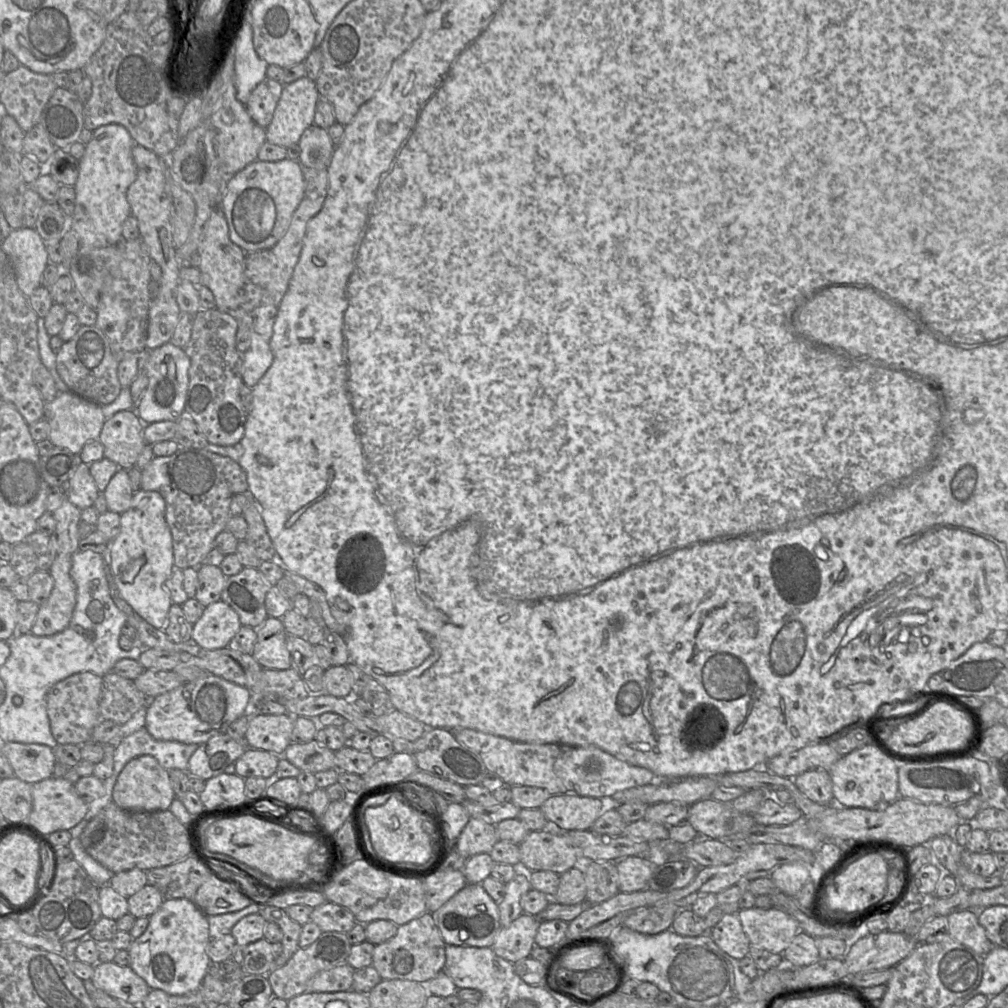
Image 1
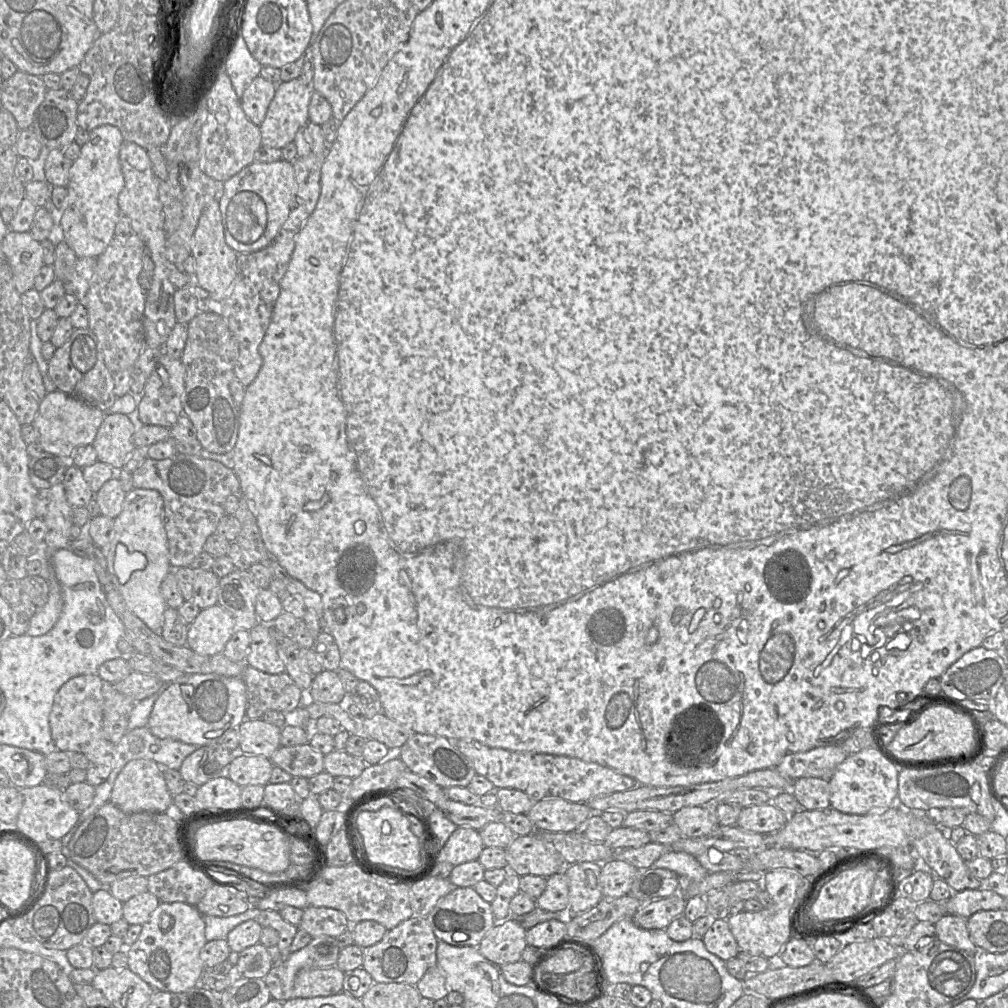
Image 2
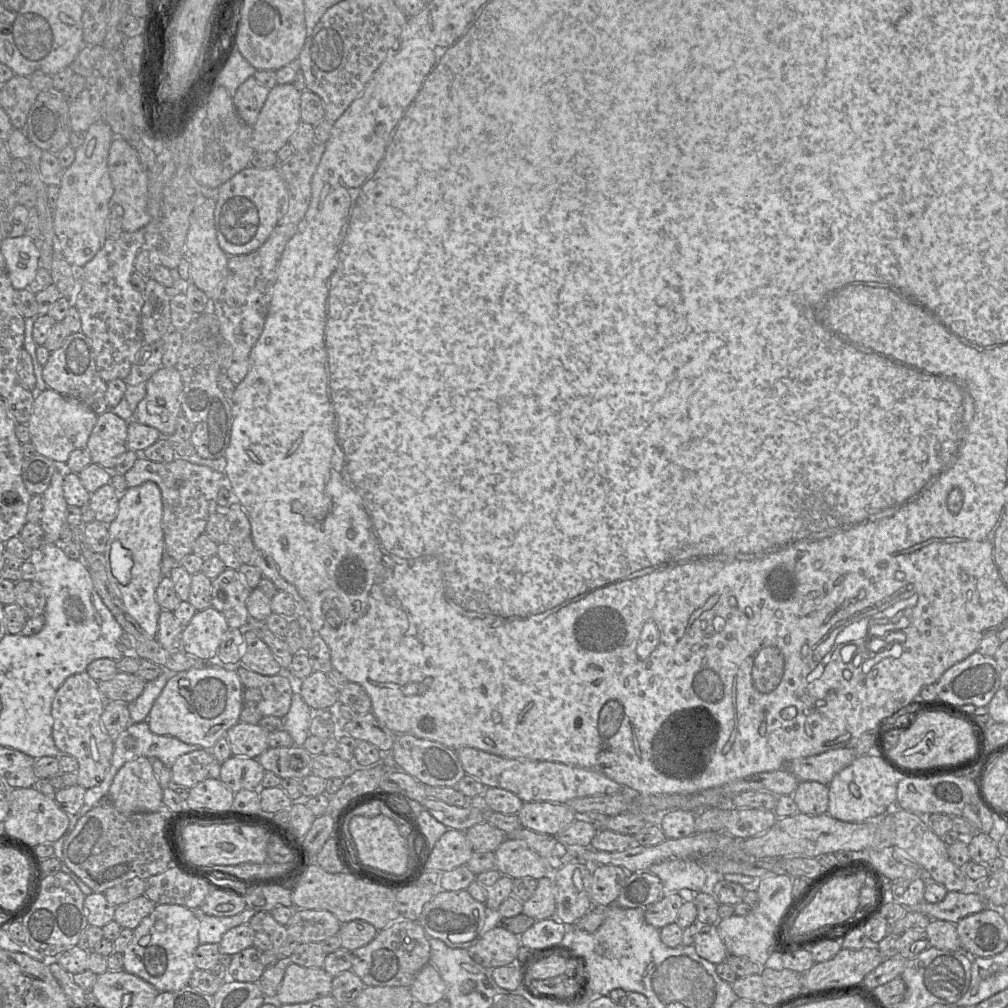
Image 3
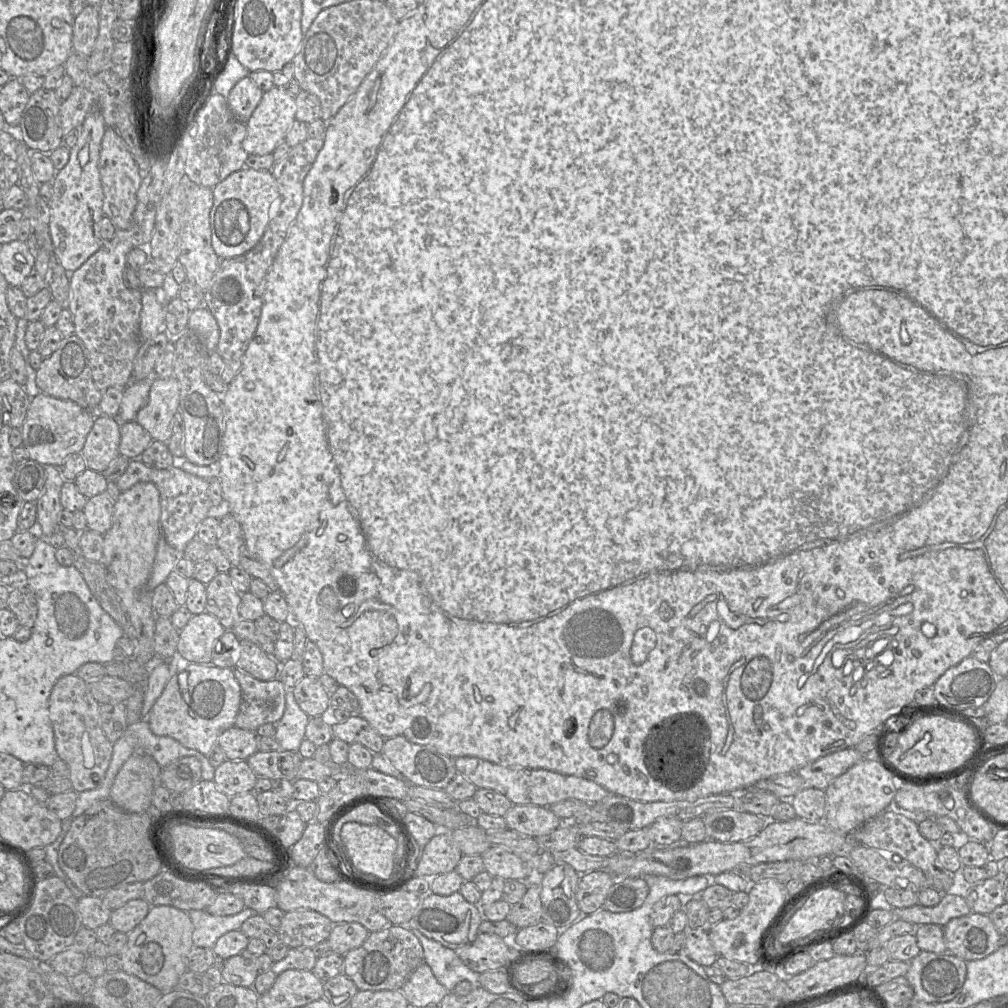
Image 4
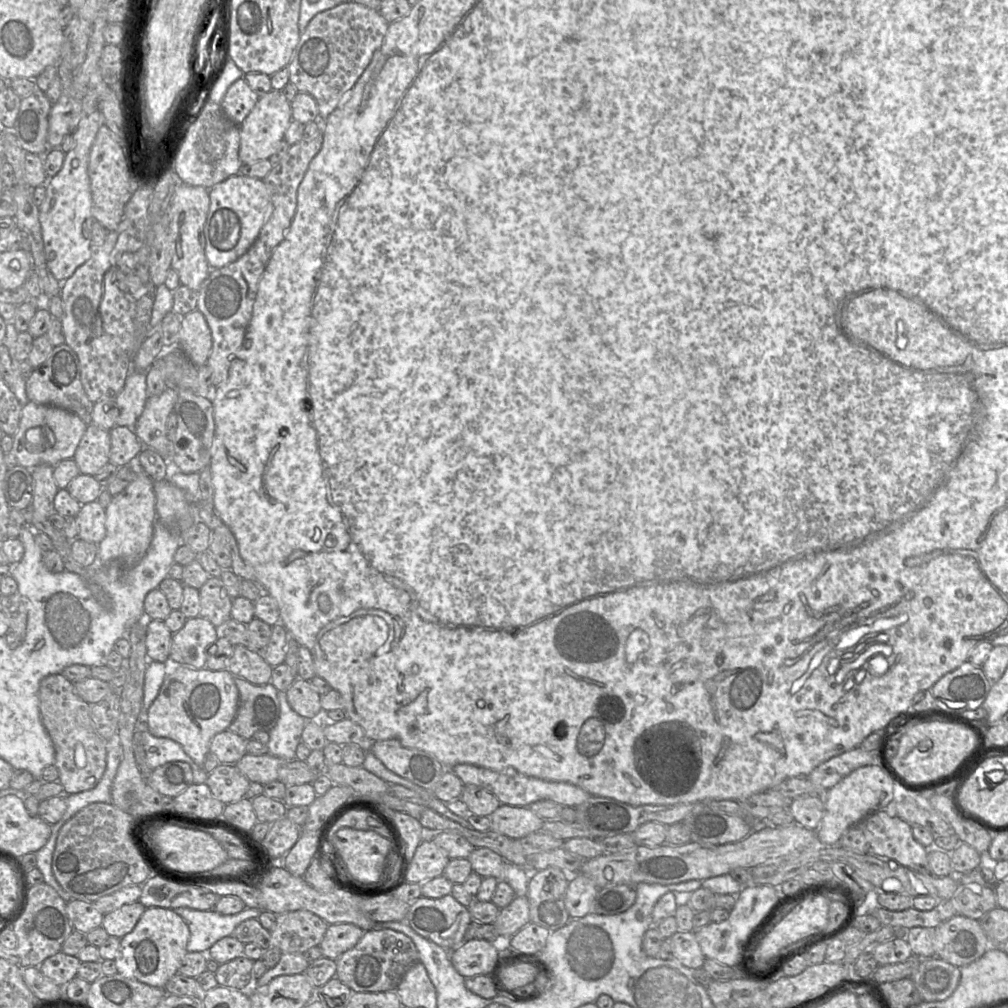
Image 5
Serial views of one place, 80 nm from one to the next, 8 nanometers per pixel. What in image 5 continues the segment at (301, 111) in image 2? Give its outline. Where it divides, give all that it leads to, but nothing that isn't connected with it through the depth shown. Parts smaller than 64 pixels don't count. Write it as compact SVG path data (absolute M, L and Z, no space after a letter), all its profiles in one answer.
M271 90L261 96L249 115L239 125L240 146L239 159L243 165L253 164L260 160L269 159L276 151L279 143L292 121L292 108L283 91Z

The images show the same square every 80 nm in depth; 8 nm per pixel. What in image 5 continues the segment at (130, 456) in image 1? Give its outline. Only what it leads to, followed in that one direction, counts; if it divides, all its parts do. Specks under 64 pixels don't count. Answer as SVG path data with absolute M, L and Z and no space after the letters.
M89 424L73 456L81 474L95 476L109 463L110 431Z

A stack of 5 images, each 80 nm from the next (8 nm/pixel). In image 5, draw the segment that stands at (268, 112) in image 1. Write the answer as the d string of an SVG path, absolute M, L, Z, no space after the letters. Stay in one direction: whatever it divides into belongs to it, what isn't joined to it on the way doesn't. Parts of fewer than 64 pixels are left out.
M240 78L228 88L220 104L225 115L235 124L240 125L259 98L246 80Z

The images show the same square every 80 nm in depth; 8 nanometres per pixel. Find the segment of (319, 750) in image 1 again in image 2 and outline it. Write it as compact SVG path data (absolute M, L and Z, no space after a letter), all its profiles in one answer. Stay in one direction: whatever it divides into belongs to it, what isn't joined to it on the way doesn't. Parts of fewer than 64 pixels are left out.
M309 743L279 747L269 758L293 777L310 778L324 771L324 754Z

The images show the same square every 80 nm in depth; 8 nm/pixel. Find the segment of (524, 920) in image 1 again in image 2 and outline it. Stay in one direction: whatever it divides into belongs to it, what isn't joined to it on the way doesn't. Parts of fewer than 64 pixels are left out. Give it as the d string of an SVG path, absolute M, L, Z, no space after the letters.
M509 917L497 921L477 948L486 959L501 967L521 960L528 946L526 933L518 918Z

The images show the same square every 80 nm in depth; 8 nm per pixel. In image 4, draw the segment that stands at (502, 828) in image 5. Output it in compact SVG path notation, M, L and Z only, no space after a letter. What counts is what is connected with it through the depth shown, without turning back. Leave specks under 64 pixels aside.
M513 805L503 817L508 829L534 838L546 835L562 824L548 807L538 805Z

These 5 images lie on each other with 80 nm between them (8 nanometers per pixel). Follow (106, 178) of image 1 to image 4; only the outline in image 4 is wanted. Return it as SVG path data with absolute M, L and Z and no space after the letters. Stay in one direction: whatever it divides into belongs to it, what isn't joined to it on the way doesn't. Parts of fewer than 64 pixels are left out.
M91 111L81 125L78 142L70 148L70 159L53 179L53 194L49 203L49 230L55 254L61 266L73 273L103 245L99 237L99 222L103 213L103 188L99 172L99 157L107 126L100 111Z

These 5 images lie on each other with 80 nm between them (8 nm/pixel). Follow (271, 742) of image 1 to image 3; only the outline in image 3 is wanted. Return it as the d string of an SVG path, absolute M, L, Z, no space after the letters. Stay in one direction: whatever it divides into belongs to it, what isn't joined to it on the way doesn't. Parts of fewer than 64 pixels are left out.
M238 722L225 734L233 756L256 758L265 752L270 732L259 724Z

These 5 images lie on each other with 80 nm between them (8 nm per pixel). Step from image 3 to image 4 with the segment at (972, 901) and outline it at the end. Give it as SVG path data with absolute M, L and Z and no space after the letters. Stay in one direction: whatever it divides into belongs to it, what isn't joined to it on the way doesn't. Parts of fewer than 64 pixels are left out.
M943 893L936 906L916 904L906 908L893 908L894 919L901 919L915 925L937 924L945 926L950 920L971 914L971 908L962 896Z

